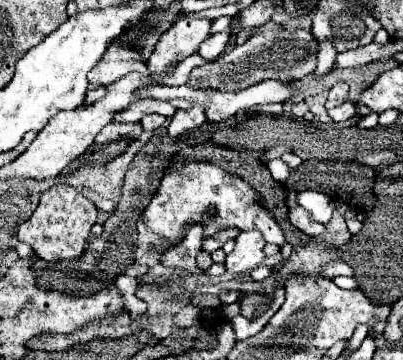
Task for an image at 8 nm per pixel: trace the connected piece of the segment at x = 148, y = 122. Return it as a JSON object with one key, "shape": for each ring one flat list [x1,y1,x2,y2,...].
{"shape":[[147,114,143,120,141,120,141,126,143,130,155,130,159,126,165,124,165,118,161,114]]}

